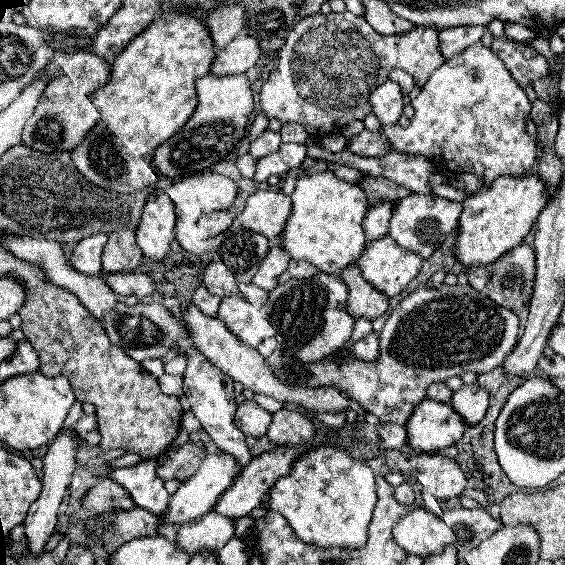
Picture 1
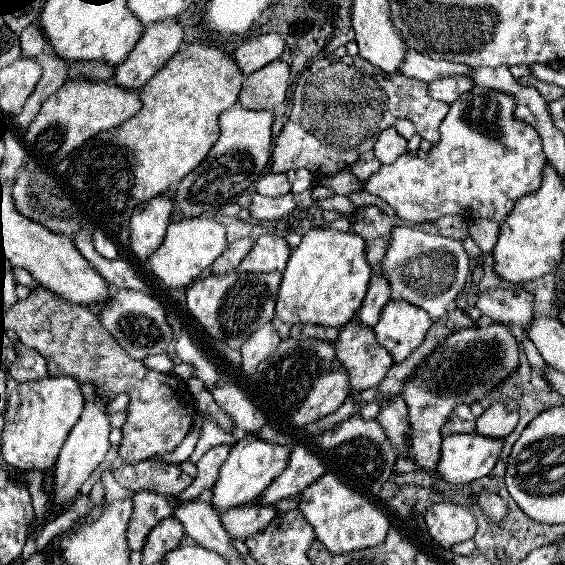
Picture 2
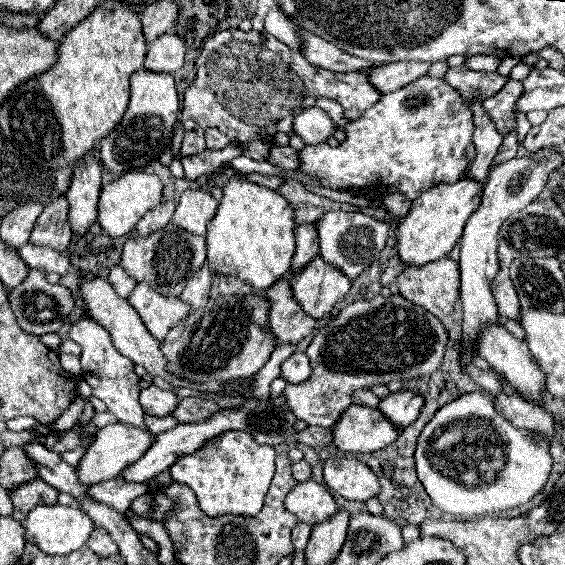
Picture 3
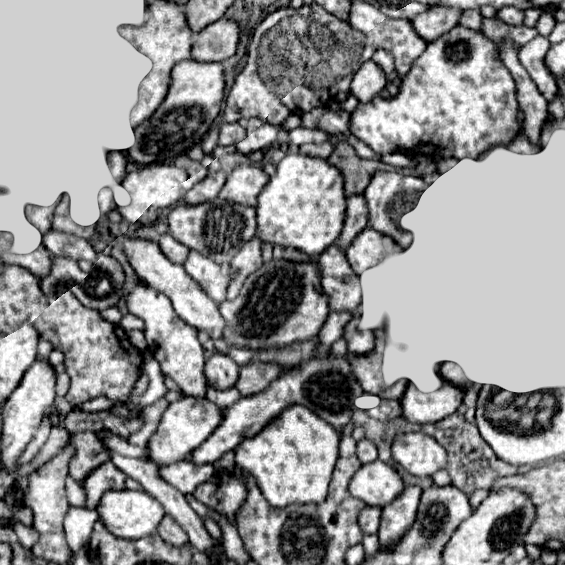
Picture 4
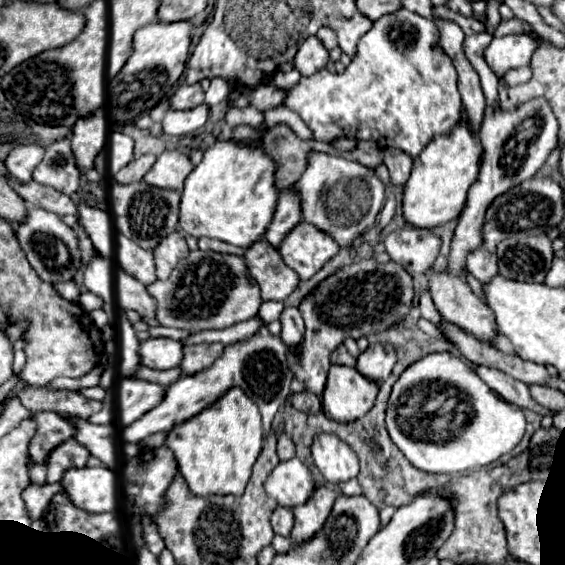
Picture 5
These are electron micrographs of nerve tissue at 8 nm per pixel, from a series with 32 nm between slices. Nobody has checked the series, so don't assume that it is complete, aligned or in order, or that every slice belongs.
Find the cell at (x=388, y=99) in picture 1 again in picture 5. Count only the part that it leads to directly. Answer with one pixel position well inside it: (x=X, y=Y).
(x=313, y=56)

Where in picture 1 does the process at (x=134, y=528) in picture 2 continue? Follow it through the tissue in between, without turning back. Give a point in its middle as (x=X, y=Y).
(x=105, y=496)

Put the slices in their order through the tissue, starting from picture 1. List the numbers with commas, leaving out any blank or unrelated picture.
1, 3, 4, 5, 2

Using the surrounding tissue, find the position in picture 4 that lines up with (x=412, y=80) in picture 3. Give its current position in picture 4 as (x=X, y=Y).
(x=452, y=27)

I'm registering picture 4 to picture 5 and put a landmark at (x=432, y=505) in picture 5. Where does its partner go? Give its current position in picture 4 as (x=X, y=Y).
(x=517, y=494)

